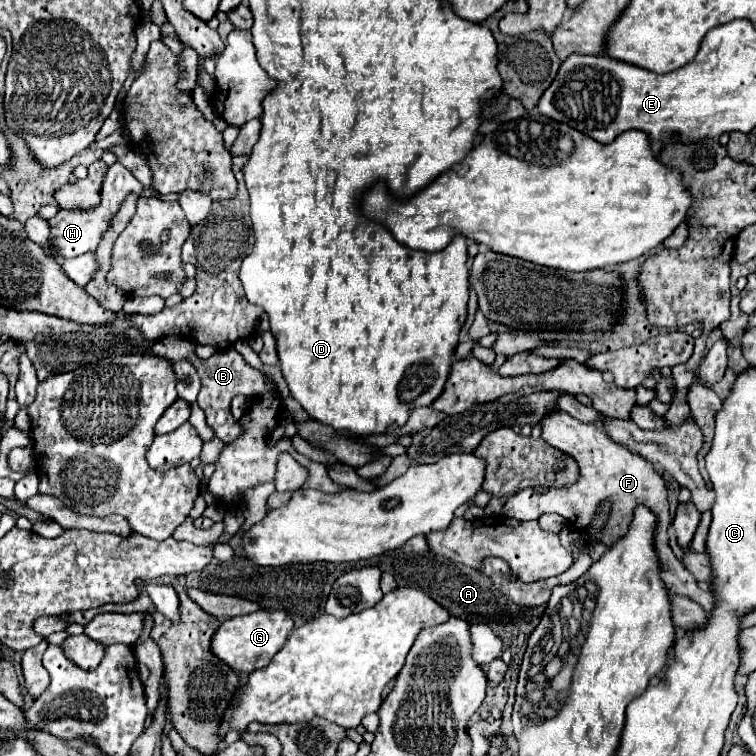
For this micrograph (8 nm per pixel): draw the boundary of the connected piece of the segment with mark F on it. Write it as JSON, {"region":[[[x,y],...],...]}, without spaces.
{"region":[[[553,408],[553,412],[549,412],[549,416],[545,416],[545,420],[541,420],[539,424],[541,428],[541,440],[545,440],[549,446],[567,452],[569,456],[573,456],[581,468],[581,478],[577,480],[577,484],[569,486],[569,488],[551,488],[545,496],[537,496],[533,490],[523,490],[521,494],[515,494],[513,498],[509,498],[503,506],[503,514],[507,514],[509,518],[515,520],[537,520],[539,514],[543,512],[555,512],[559,516],[563,516],[567,522],[577,524],[577,522],[591,522],[591,516],[595,512],[595,508],[599,506],[601,500],[609,498],[613,502],[611,508],[611,518],[609,524],[605,526],[605,534],[603,540],[607,546],[611,546],[613,540],[621,538],[631,522],[633,510],[639,504],[649,506],[657,518],[659,518],[659,526],[657,526],[657,534],[655,534],[655,546],[657,546],[657,554],[663,566],[663,582],[667,584],[667,588],[671,592],[677,592],[677,596],[689,596],[691,600],[697,600],[697,604],[701,604],[705,608],[707,614],[713,612],[713,608],[717,608],[717,598],[713,596],[713,592],[703,592],[695,578],[689,574],[689,570],[675,558],[673,550],[667,544],[667,528],[671,524],[669,518],[669,508],[667,508],[667,490],[665,490],[665,482],[663,478],[653,470],[653,464],[643,460],[641,456],[629,452],[625,446],[613,442],[603,428],[597,428],[597,424],[581,424],[579,420],[573,420],[569,414]]]}

